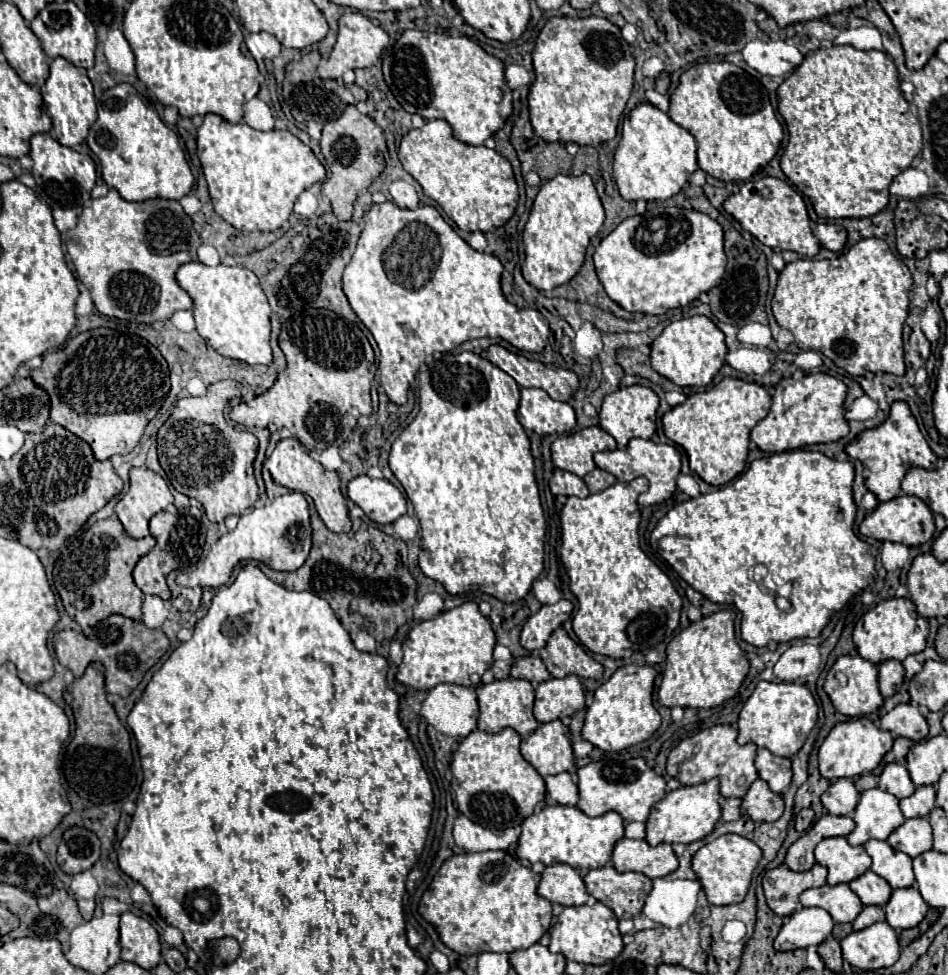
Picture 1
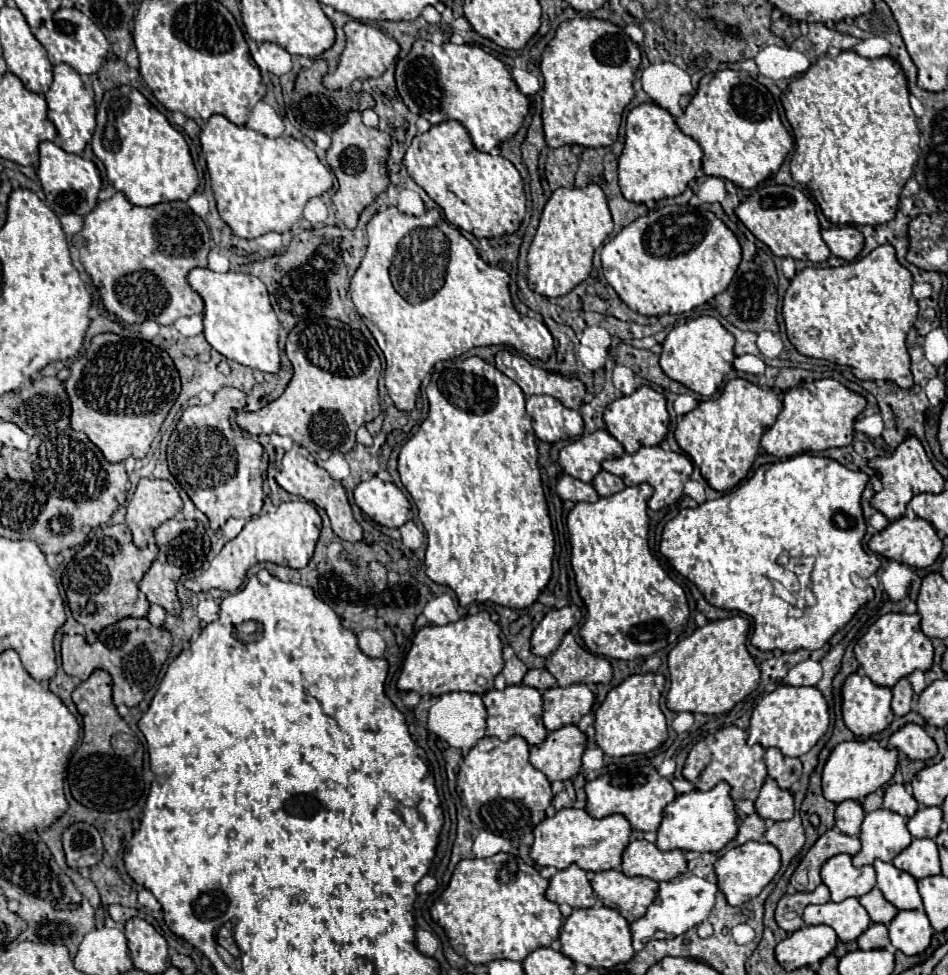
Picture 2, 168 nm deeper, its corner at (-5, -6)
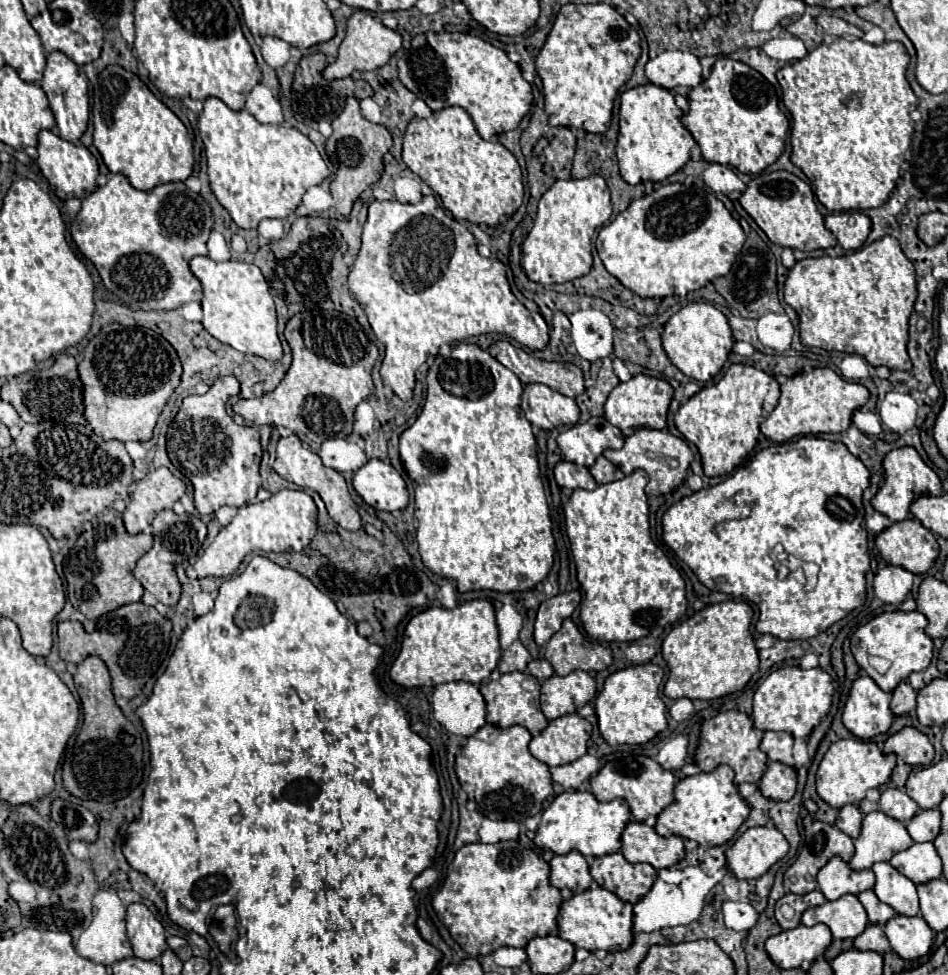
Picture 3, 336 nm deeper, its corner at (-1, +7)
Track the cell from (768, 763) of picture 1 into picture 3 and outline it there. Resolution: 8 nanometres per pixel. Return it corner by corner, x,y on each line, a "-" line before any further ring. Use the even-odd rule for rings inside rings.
765,731
761,741
761,751
767,753
771,761
779,761
785,765
795,765
795,759
791,755
793,751
793,735
785,731

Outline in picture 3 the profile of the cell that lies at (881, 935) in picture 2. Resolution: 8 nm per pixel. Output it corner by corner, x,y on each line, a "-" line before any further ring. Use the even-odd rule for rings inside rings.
867,925
867,929
855,939
855,949
859,951
877,951
879,955
891,953
891,945
885,939
885,931
881,925

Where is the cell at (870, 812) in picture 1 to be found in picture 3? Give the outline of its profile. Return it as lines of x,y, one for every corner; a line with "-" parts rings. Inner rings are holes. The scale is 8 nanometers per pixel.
873,811
863,817
863,829
855,839
855,855
849,861
849,867
853,867
853,871
871,869
873,863
889,861
897,851
905,851
911,845
913,839
903,823
881,811

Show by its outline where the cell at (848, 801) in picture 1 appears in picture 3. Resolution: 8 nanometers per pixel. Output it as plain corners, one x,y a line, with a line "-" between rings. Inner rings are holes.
845,805
839,809
839,817
835,821
835,827
839,831
843,831
845,835
849,835
851,839
857,839
857,835
861,833
861,821
863,821
863,813
859,811
859,807

